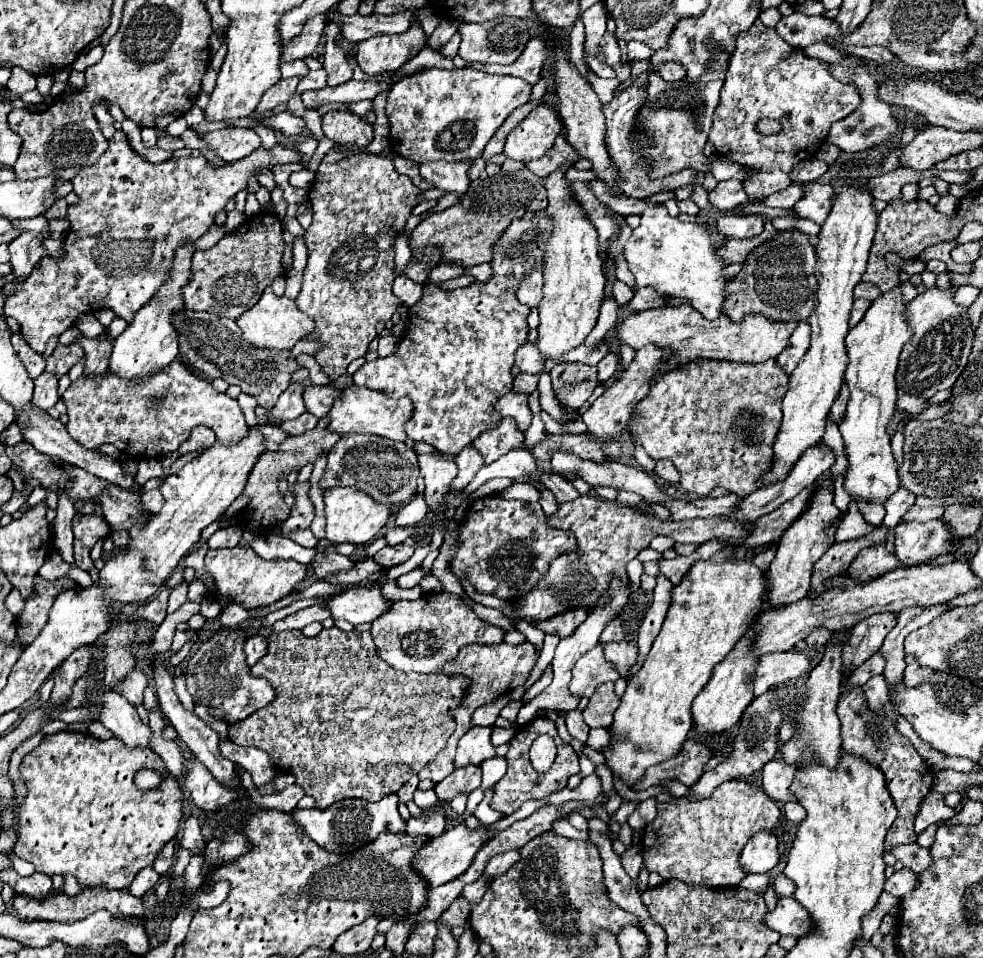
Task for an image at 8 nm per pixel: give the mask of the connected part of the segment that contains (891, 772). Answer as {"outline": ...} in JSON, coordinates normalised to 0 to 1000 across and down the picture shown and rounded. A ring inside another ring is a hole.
{"outline":[[[857,716],[855,731],[852,731],[852,749],[857,754],[857,783],[867,787],[877,787],[887,797],[895,800],[901,808],[901,818],[907,829],[907,835],[914,843],[914,854],[907,860],[907,864],[901,871],[901,887],[914,883],[914,881],[926,881],[932,879],[930,868],[930,854],[936,846],[936,837],[942,833],[942,829],[948,823],[948,804],[940,797],[940,793],[930,783],[928,775],[918,768],[909,756],[905,756],[899,747],[889,745],[881,739],[879,724],[869,724],[861,720],[875,720],[873,716]],[[863,729],[863,731],[861,731]]]}

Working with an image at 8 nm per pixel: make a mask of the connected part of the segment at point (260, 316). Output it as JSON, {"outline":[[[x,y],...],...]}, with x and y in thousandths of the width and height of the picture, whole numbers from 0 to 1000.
{"outline":[[[271,301],[264,315],[256,319],[250,328],[246,328],[242,334],[242,340],[246,349],[252,353],[254,359],[264,363],[281,363],[281,365],[297,365],[301,357],[311,353],[319,347],[319,334],[303,324],[301,315],[291,309],[281,309],[277,301]]]}

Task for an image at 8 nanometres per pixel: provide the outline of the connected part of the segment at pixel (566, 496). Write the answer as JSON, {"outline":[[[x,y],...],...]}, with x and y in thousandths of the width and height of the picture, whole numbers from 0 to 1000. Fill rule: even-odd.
{"outline":[[[560,497],[557,503],[555,503],[555,509],[564,514],[568,524],[578,524],[578,522],[588,520],[588,514],[584,511],[584,507],[580,507],[580,503],[576,503],[570,497]]]}

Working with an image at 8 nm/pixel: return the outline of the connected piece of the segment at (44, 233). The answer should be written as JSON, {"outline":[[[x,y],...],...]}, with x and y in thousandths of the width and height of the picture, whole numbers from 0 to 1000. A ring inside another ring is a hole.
{"outline":[[[45,225],[14,232],[14,236],[22,238],[22,244],[10,253],[10,276],[12,276],[12,286],[14,292],[28,290],[35,278],[49,267],[45,259],[45,251],[51,248],[51,232]]]}

